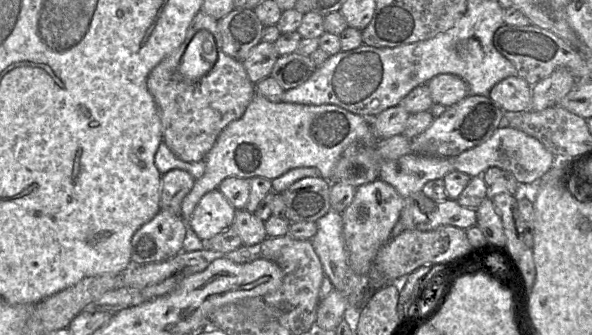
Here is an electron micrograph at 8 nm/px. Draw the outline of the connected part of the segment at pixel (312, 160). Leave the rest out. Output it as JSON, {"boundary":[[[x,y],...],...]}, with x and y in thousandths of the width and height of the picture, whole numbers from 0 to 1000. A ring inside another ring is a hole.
{"boundary":[[[432,278],[412,340],[377,385],[346,466],[346,513],[311,588],[304,645],[316,663],[336,597],[383,528],[461,537],[497,501],[532,499],[561,546],[563,504],[595,424],[632,439],[639,418],[623,355],[569,313],[456,304]]]}

